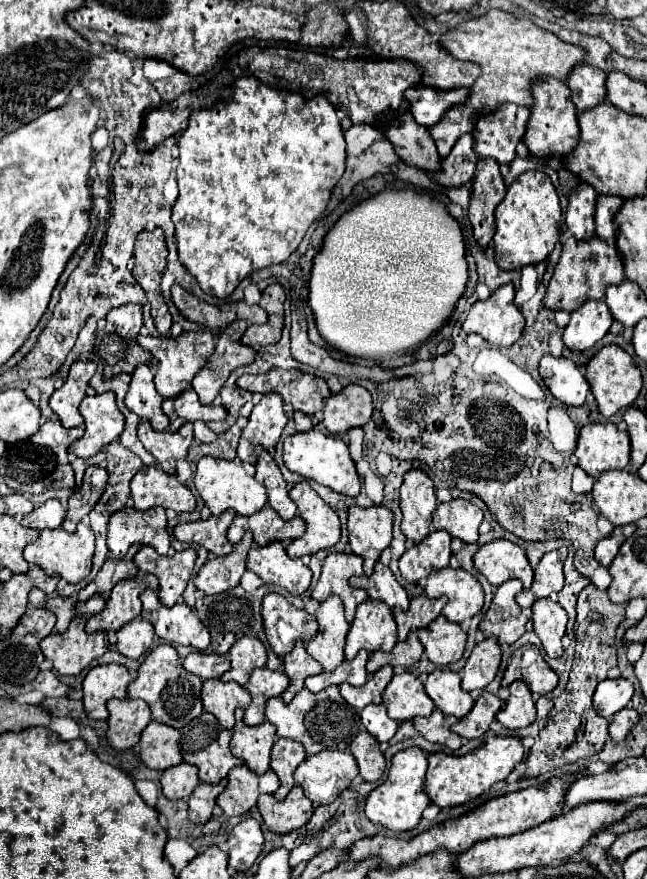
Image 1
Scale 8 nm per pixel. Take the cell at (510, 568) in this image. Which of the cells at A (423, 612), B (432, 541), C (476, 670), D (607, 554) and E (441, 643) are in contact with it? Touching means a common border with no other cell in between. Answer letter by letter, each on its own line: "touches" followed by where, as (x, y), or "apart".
A: apart
B: apart
C: apart
D: apart
E: apart

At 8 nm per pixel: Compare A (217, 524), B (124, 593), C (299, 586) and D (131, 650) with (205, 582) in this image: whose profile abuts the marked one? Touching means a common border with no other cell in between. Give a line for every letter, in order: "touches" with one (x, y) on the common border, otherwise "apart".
A: touches (227, 553)
B: apart
C: touches (246, 555)
D: apart

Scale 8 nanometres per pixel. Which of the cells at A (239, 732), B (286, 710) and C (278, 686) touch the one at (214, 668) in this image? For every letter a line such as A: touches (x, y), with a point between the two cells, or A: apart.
A: apart
B: apart
C: apart

